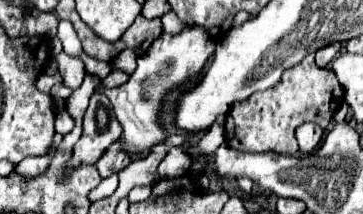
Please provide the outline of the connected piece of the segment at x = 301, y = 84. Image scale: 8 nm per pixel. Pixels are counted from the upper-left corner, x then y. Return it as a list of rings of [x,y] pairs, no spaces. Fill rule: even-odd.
[[[314,54],[306,56],[294,68],[288,68],[282,74],[282,80],[264,92],[254,92],[248,100],[234,102],[226,116],[226,144],[236,150],[250,152],[268,152],[274,150],[278,154],[296,154],[296,128],[304,122],[314,122],[322,128],[328,128],[332,116],[338,106],[344,102],[342,86],[338,78],[328,68],[318,68],[314,64]]]

